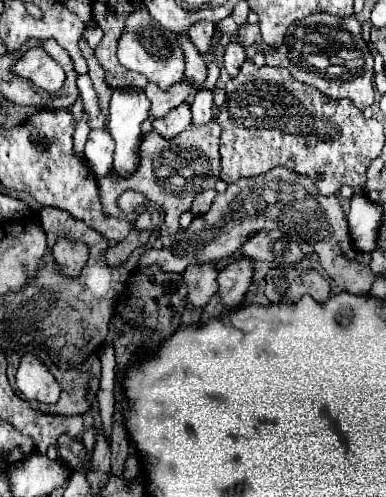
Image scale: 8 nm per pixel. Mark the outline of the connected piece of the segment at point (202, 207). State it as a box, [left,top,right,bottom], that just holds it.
[192,190,216,216]

